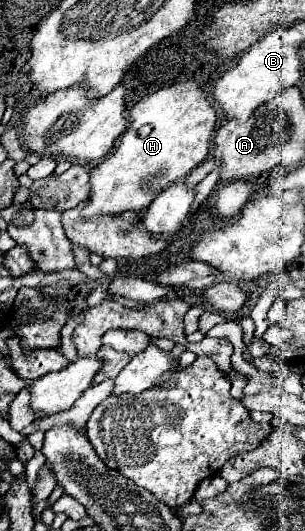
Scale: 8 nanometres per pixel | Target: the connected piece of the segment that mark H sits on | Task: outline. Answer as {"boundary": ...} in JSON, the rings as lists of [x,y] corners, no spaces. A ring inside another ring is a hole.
{"boundary":[[[185,79],[169,87],[161,87],[159,91],[139,99],[131,109],[131,123],[121,135],[121,145],[101,165],[95,165],[91,169],[89,205],[83,209],[83,215],[85,217],[101,213],[113,215],[127,209],[139,211],[147,207],[169,183],[189,175],[207,157],[215,125],[217,125],[217,113],[213,101],[209,99],[209,93],[203,89],[203,85],[197,83],[195,79]]]}

